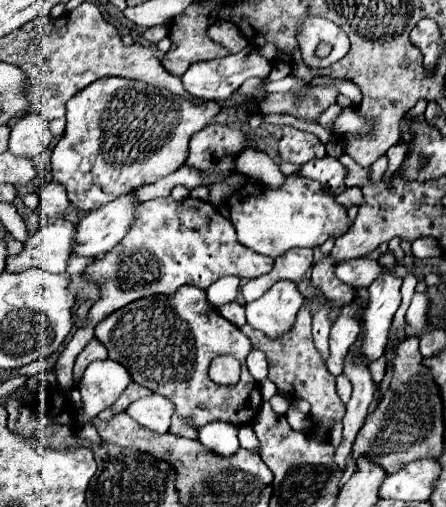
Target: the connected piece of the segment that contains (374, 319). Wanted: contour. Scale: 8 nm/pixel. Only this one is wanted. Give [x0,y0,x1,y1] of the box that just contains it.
[362,251,402,361]

